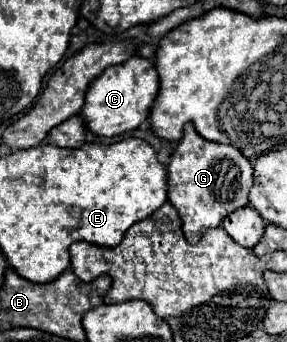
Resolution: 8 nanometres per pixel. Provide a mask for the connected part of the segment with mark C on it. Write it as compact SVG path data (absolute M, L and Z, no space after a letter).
M129 57L121 65L111 65L91 83L91 91L87 91L87 101L81 109L83 123L87 129L99 137L115 137L125 131L137 129L149 117L149 105L155 99L159 75L155 73L155 65L151 59Z

